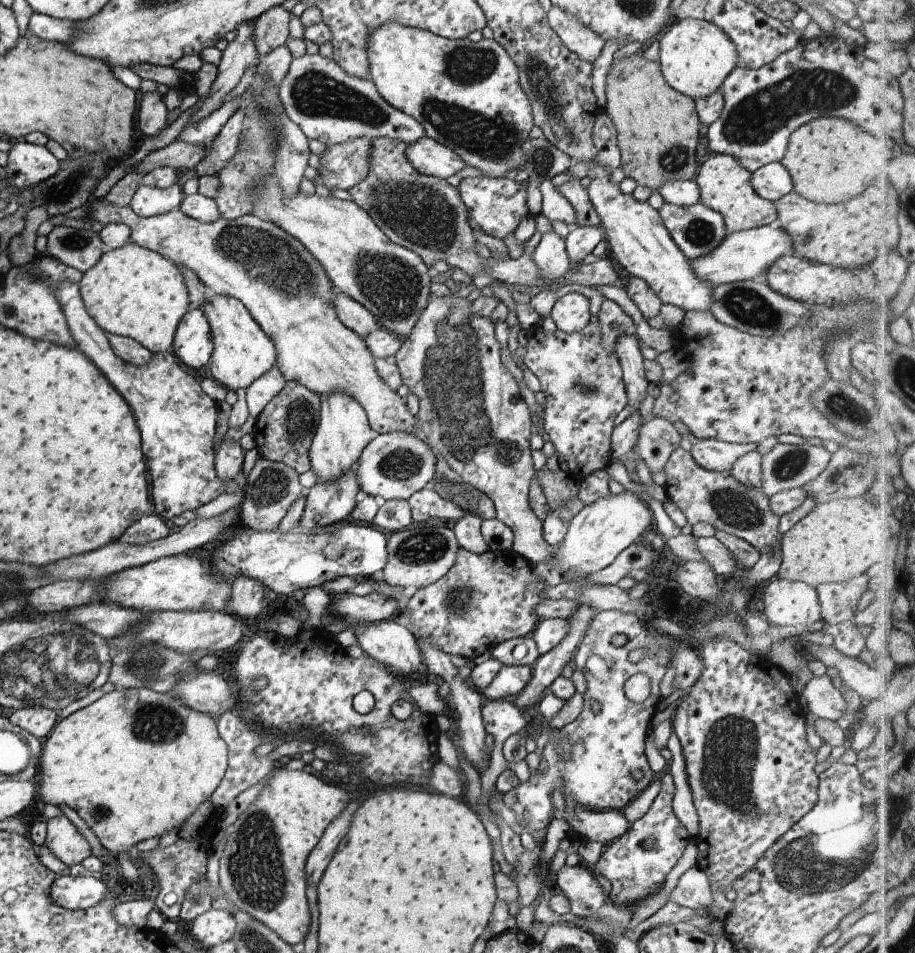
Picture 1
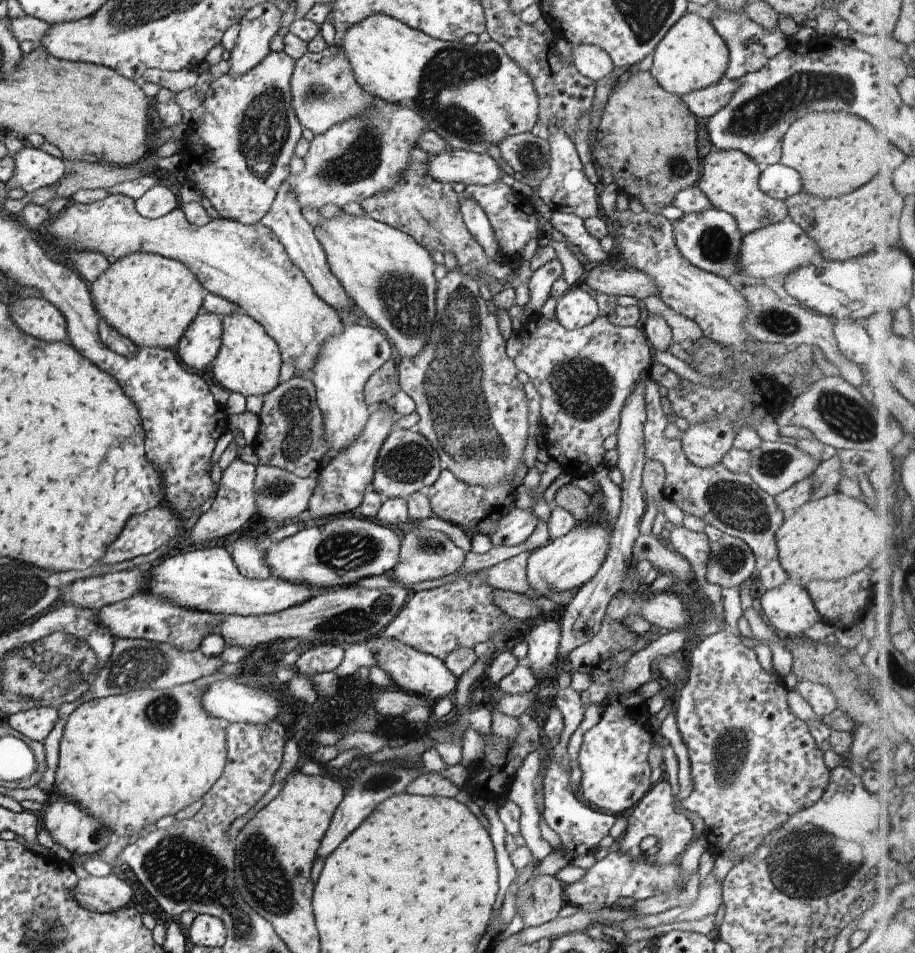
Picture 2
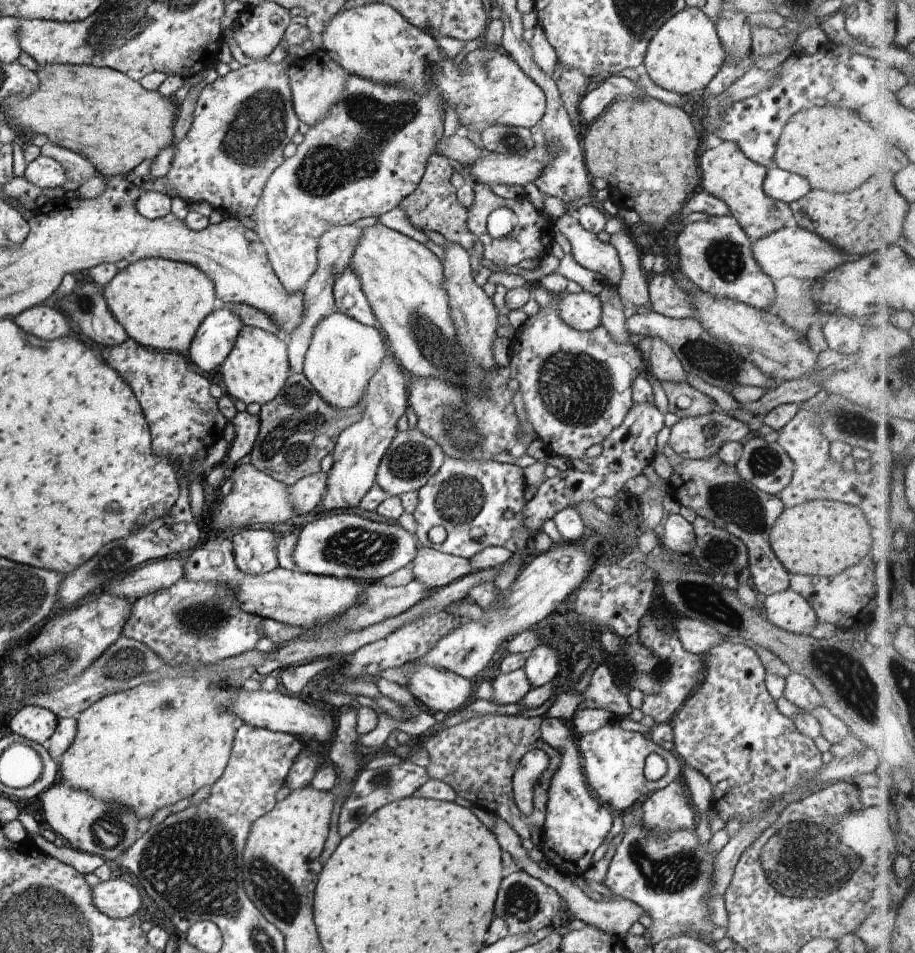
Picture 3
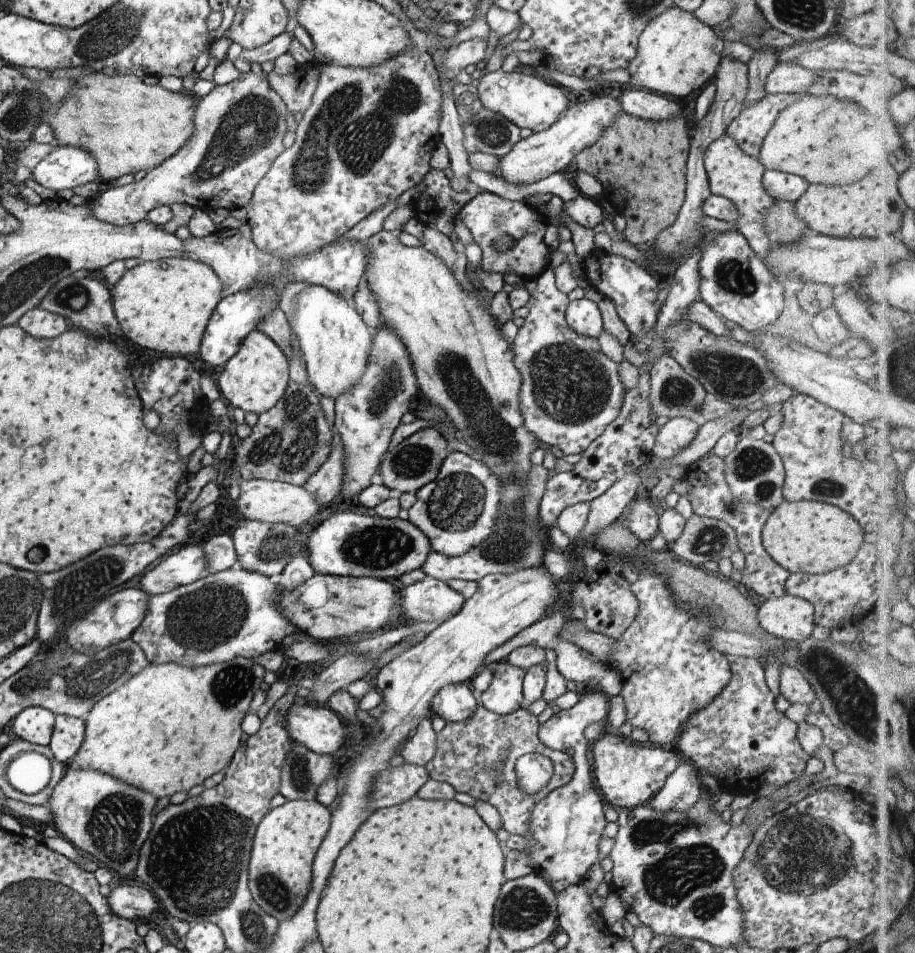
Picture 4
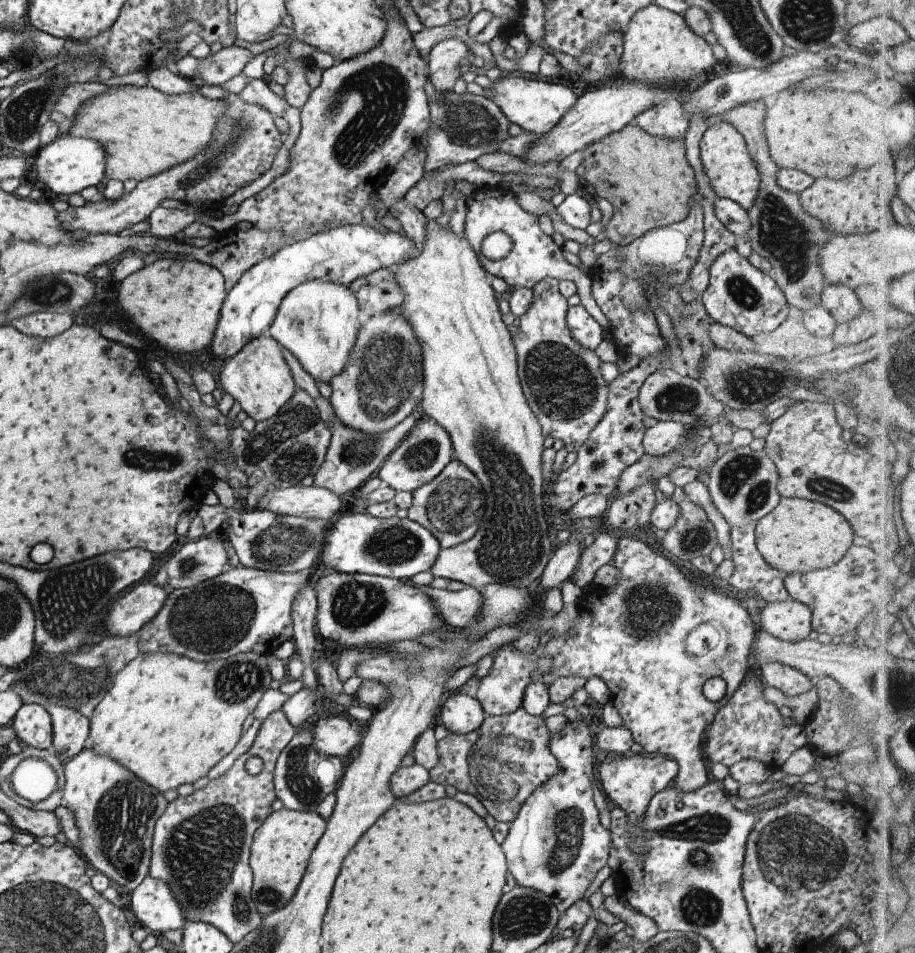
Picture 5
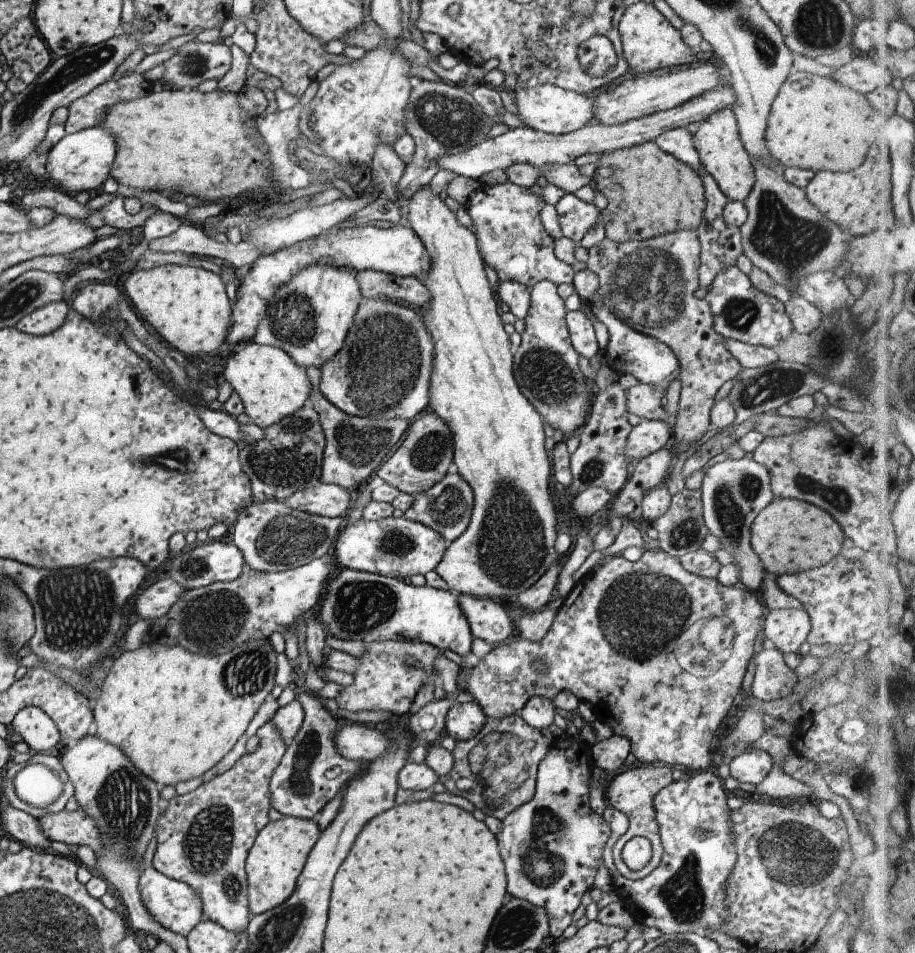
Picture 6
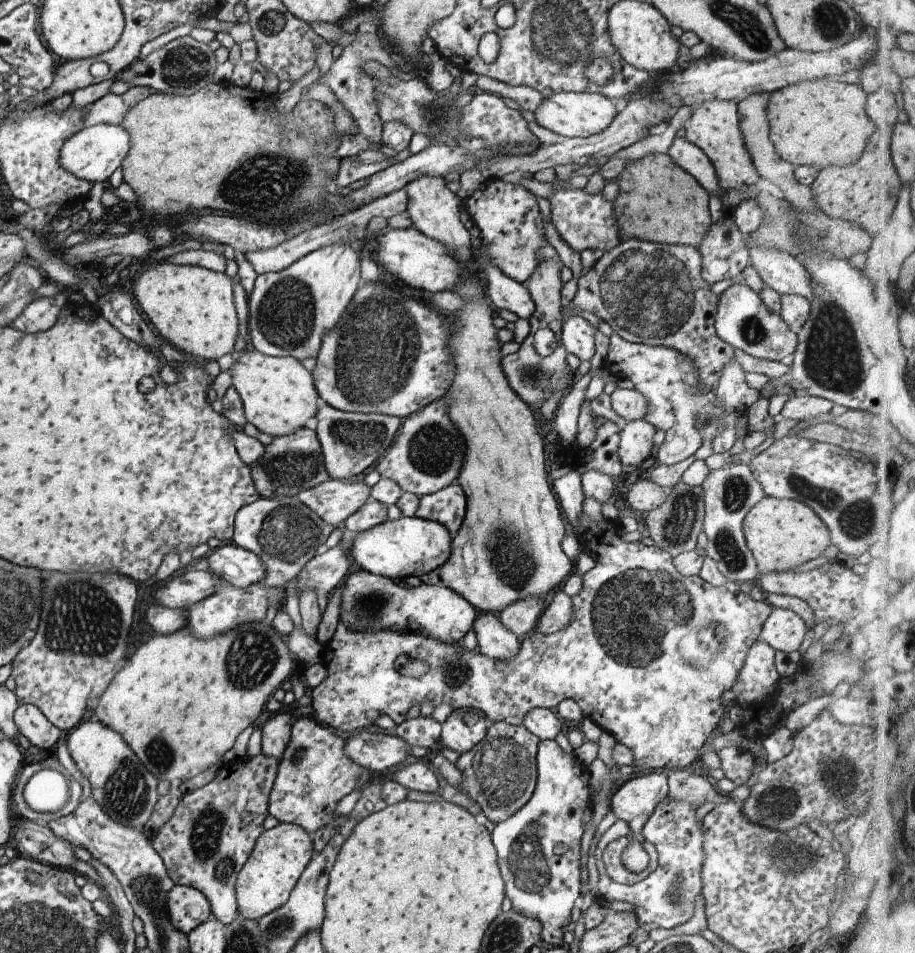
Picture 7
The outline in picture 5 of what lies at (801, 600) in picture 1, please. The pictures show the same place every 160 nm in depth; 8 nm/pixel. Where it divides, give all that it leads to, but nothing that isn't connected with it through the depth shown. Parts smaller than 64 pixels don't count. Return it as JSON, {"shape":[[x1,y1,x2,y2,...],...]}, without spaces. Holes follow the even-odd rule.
{"shape":[[789,596,775,603,761,603,757,627,785,641,803,641,812,632,812,613,807,604]]}

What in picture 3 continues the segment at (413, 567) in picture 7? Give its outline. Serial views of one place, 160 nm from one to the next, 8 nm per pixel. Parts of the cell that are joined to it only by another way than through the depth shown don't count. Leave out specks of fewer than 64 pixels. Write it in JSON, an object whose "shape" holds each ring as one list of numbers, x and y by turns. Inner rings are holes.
{"shape":[[328,514,302,527,293,550,298,571,358,582,380,582,414,558,418,541,398,524,377,522,358,514]]}

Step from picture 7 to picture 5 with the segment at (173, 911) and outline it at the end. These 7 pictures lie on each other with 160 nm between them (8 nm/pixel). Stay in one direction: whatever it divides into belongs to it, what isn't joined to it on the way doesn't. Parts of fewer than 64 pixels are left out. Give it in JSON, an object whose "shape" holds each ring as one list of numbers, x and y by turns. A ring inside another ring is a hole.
{"shape":[[150,875,133,890,130,910,140,926,159,936,188,924,168,885]]}

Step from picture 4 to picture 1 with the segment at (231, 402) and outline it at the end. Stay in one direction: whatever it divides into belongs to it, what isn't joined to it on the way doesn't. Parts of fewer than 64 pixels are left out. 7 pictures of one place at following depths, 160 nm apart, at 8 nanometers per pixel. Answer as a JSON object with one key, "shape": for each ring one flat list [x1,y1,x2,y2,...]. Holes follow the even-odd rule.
{"shape":[[205,287,205,290,207,301,201,304,200,309,207,316,213,340,210,374,228,390,246,388,274,366,275,344,264,334,244,303,230,295,218,295,210,287]]}

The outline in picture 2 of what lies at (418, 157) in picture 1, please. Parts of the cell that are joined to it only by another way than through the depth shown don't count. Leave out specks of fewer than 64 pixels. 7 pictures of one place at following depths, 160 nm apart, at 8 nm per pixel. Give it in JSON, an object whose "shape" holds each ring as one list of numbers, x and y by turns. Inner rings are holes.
{"shape":[[448,148,430,155,427,172,440,183,462,182,466,185,489,185,501,180,504,172,488,153]]}

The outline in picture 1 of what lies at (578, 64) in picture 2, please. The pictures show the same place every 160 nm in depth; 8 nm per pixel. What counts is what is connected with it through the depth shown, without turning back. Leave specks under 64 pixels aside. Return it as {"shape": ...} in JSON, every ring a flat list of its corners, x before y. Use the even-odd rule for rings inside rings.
{"shape":[[556,5,547,11,547,19,552,30,571,51,594,63,604,48,605,40,601,36,580,22,577,16]]}

